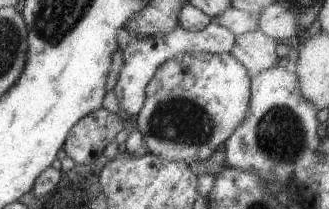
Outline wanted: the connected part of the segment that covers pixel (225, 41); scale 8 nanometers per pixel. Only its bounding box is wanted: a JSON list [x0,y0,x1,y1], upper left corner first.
[115,22,236,118]

